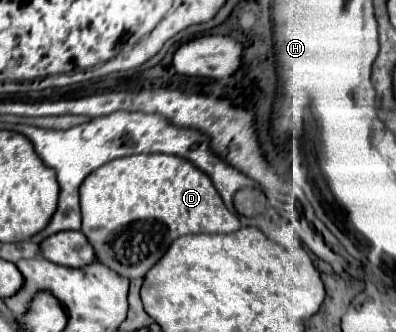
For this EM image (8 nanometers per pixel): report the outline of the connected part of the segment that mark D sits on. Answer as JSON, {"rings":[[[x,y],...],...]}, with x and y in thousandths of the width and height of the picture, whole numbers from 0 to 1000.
{"rings":[[[336,464],[280,482],[230,518],[199,566],[205,584],[205,699],[225,717],[225,735],[240,753],[240,783],[275,801],[285,819],[306,825],[321,843],[361,837],[366,819],[422,759],[427,735],[467,705],[518,699],[593,699],[609,675],[593,645],[583,645],[538,548],[518,518],[477,494],[452,470],[422,464]]]}

